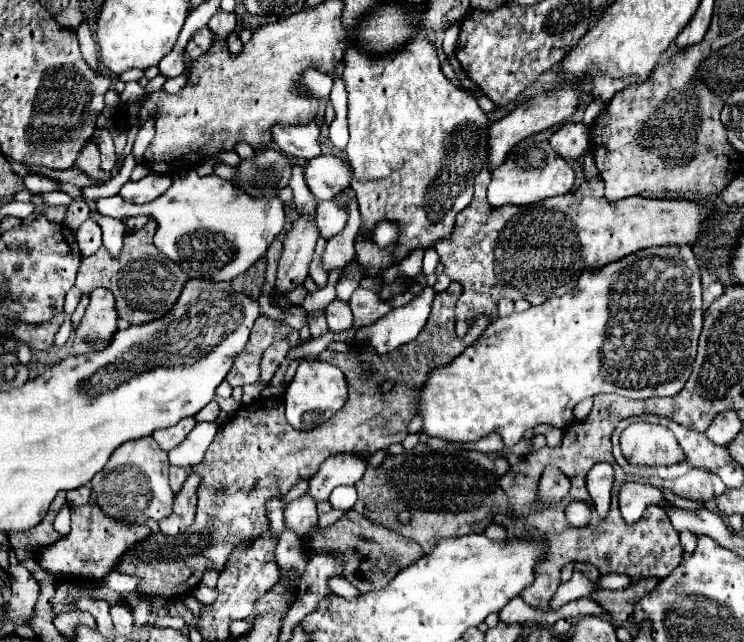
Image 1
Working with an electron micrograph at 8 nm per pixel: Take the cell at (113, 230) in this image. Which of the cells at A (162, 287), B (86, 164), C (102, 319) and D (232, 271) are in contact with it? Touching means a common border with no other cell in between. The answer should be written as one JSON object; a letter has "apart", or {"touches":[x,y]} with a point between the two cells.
{"A":{"touches":[121,249]},"B":"apart","C":"apart","D":{"touches":[109,217]}}

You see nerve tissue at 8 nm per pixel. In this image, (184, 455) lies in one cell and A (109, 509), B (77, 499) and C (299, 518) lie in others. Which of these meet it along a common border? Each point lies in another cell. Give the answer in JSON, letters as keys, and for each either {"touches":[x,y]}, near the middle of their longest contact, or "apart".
{"A":{"touches":[168,458]},"B":"apart","C":"apart"}

